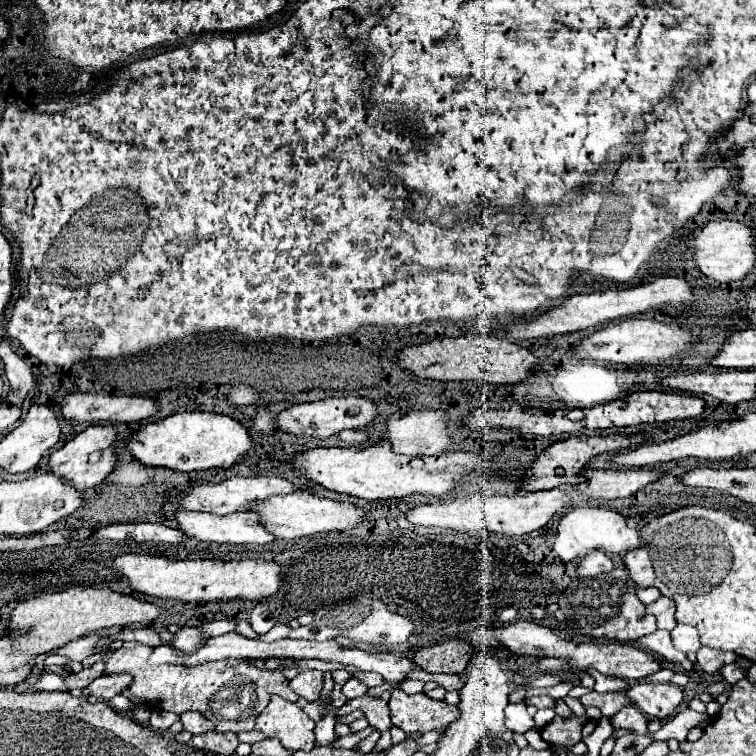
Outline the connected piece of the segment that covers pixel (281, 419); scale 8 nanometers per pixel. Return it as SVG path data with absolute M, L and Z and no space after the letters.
M325 398L317 402L305 402L305 404L293 404L287 410L283 410L277 416L277 428L287 434L295 436L317 436L317 438L329 438L333 434L339 434L341 430L361 430L367 424L373 422L377 416L377 406L367 398Z

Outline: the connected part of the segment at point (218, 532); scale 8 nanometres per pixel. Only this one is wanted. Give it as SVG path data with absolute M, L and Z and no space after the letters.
M175 512L175 522L185 538L217 544L267 544L275 538L259 524L253 512L233 512L215 516L207 512Z

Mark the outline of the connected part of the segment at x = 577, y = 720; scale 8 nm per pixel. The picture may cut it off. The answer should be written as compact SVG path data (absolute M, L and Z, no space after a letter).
M555 716L547 726L541 728L541 738L551 746L573 746L581 742L581 730L589 716Z

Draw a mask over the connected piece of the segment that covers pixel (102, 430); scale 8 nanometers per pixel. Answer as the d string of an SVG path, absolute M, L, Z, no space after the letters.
M89 426L87 430L79 432L73 440L69 440L61 450L49 456L49 472L73 484L79 492L101 484L105 476L113 470L115 460L117 460L115 448L113 448L115 436L117 436L117 430L113 426Z

